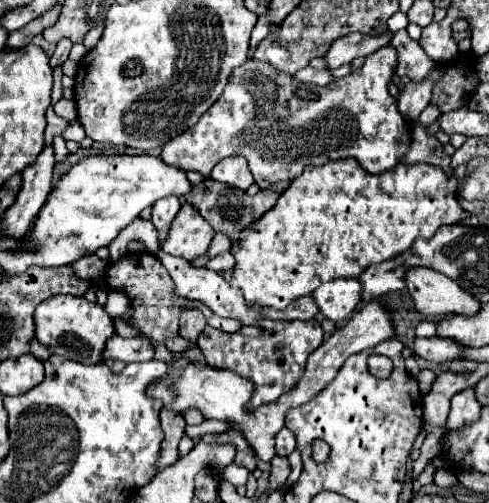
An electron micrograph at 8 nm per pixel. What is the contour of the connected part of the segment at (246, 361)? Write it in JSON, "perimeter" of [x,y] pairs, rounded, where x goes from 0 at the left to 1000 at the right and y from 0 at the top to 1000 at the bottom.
{"perimeter":[[[530,634],[521,646],[493,650],[481,662],[460,662],[423,646],[403,670],[403,686],[415,698],[419,714],[436,726],[468,730],[493,750],[505,750],[521,761],[521,777],[509,801],[509,813],[521,813],[538,801],[558,801],[583,785],[624,738],[628,710],[661,682],[661,654],[648,638],[554,638]]]}

